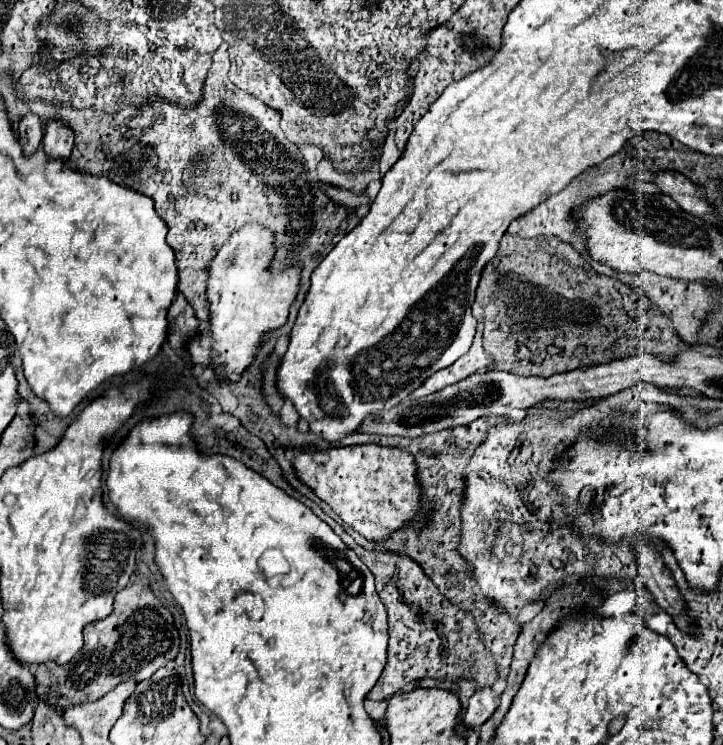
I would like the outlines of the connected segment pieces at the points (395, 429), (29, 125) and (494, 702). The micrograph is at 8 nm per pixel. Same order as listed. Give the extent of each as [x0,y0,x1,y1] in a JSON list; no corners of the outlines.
[[356,354,680,438],[18,112,44,154],[464,688,498,726]]

